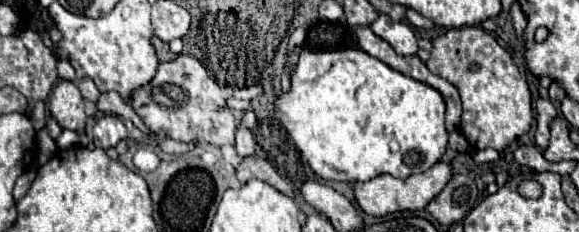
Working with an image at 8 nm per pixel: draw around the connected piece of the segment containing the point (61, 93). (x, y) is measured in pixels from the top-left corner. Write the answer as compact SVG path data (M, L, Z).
M61 79L49 93L49 113L61 125L61 129L81 131L85 129L85 101L79 87L73 81Z

